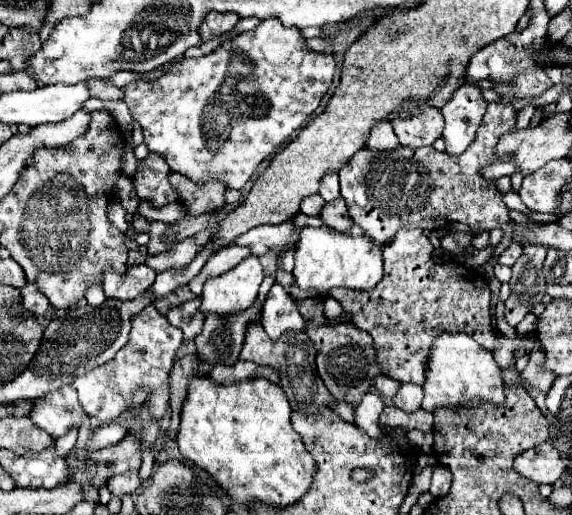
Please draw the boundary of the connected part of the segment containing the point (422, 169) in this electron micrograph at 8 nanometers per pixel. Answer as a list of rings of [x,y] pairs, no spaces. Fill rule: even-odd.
[[[544,67],[522,71],[522,75],[514,77],[514,83],[494,83],[492,89],[504,97],[502,101],[488,103],[474,143],[460,157],[448,157],[448,153],[440,153],[434,147],[420,147],[418,153],[408,147],[398,147],[398,151],[390,153],[370,151],[364,147],[340,171],[340,193],[346,201],[348,215],[366,235],[382,245],[388,243],[404,223],[414,223],[428,231],[444,229],[450,223],[466,223],[476,231],[492,231],[496,227],[506,231],[510,217],[502,193],[496,189],[496,181],[482,177],[480,171],[488,163],[510,161],[498,159],[494,151],[500,135],[516,127],[520,111],[514,107],[514,101],[520,97],[538,97],[552,85],[554,83]]]

